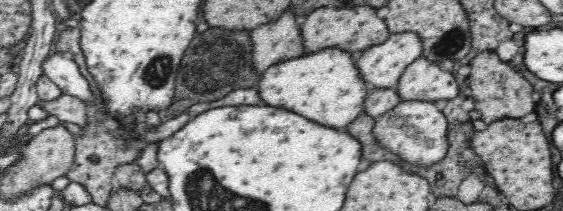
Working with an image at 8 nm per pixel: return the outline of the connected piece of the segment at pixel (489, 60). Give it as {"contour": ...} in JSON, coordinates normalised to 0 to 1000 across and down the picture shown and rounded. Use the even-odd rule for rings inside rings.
{"contour":[[[854,242],[835,270],[835,351],[831,360],[842,521],[853,545],[851,564],[861,583],[876,583],[897,555],[933,555],[950,517],[947,488],[947,412],[936,374],[929,374],[911,318],[904,318],[876,242]]]}

